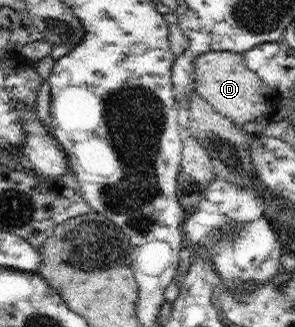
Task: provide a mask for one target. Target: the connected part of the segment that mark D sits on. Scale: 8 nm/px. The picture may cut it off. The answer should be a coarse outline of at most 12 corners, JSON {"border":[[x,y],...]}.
{"border":[[241,52],[194,58],[196,93],[244,126],[274,90]]}

